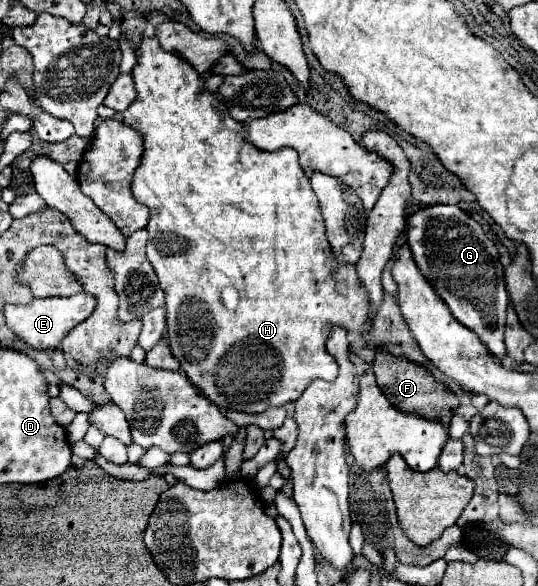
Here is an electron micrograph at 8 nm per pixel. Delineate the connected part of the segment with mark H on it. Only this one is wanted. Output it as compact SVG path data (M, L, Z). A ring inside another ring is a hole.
M141 38L139 44L139 60L133 68L133 82L137 92L137 102L133 102L123 112L123 122L129 128L135 128L143 134L143 156L139 162L139 168L133 174L131 190L135 200L145 204L151 210L151 218L147 224L149 232L149 244L147 244L147 258L153 264L161 288L167 292L165 310L167 310L167 330L169 330L169 346L173 356L181 362L181 370L189 376L189 380L203 388L207 398L221 406L223 410L237 410L237 412L265 412L271 406L283 406L287 402L297 400L303 390L315 380L335 380L337 378L337 364L333 362L333 356L325 350L325 340L333 326L341 326L343 330L357 330L357 332L369 332L371 326L369 318L369 296L365 286L359 282L357 270L353 264L339 264L331 256L331 246L327 244L323 218L319 212L319 204L315 200L315 192L309 184L309 178L305 176L303 168L299 168L298 153L290 147L274 152L259 152L253 144L247 144L243 132L247 132L245 124L231 118L227 112L227 106L219 100L217 92L205 94L205 78L201 78L195 68L183 60L177 52L167 52L161 48L161 44L155 38ZM271 268L291 268L291 272L271 272ZM227 288L235 288L239 292L239 300L227 302L223 292ZM191 304L203 304L201 310L189 310Z

